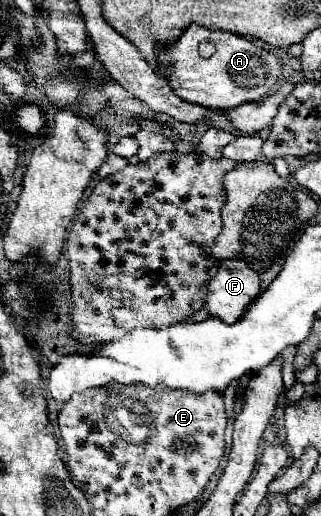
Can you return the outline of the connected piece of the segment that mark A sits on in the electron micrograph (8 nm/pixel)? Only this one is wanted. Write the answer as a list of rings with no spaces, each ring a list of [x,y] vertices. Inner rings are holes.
[[[191,24],[169,46],[157,48],[157,66],[165,70],[169,86],[181,100],[213,110],[231,110],[239,104],[261,100],[267,94],[275,92],[277,78],[281,76],[277,56],[267,50],[261,50],[253,40],[231,32],[207,30],[199,24]],[[201,42],[213,42],[215,54],[203,58],[197,50]]]

